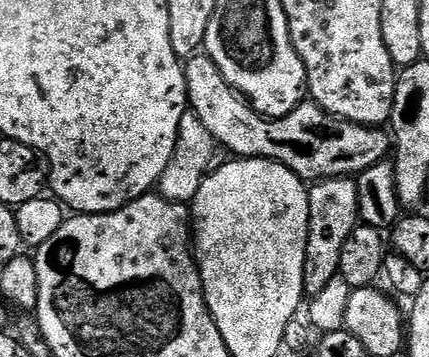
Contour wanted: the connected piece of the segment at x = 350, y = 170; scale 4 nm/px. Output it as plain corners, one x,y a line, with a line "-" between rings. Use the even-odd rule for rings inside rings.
195,55
185,62
189,108
212,131
215,142
235,158
266,157
279,161
307,183
329,177
354,177
368,167
387,160
392,137
385,128
357,125
324,111
321,106
303,103
283,117
261,117
220,75
211,57

